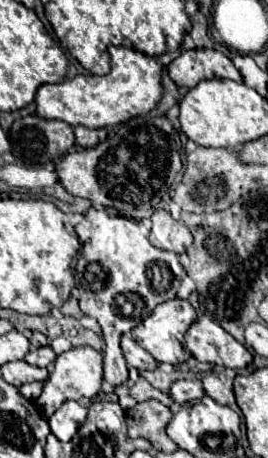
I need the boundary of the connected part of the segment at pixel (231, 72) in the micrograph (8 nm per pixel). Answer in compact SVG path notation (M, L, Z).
M206 48L182 50L168 64L168 76L176 86L186 88L194 88L198 82L212 78L230 78L236 82L242 80L240 72L234 68L230 58L226 58L218 50L206 50Z

